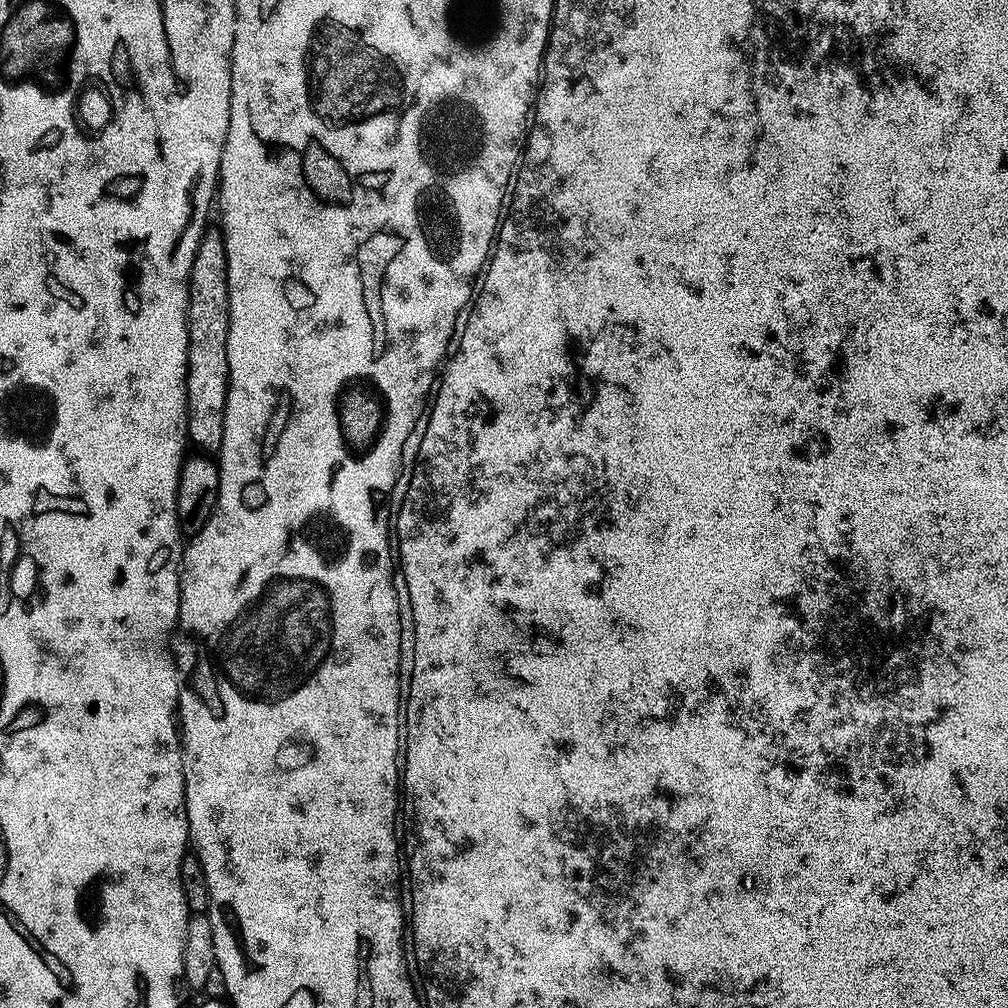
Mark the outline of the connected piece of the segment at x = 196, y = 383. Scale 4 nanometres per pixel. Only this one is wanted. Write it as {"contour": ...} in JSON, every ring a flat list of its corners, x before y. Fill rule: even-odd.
{"contour":[[220,230,205,231,198,254,194,258,192,267,192,290,188,298,188,439,193,449,204,454,219,453,222,438,226,438,226,402,228,401,228,387,230,386,230,278,228,277,228,259,226,258,226,242,224,233]]}

